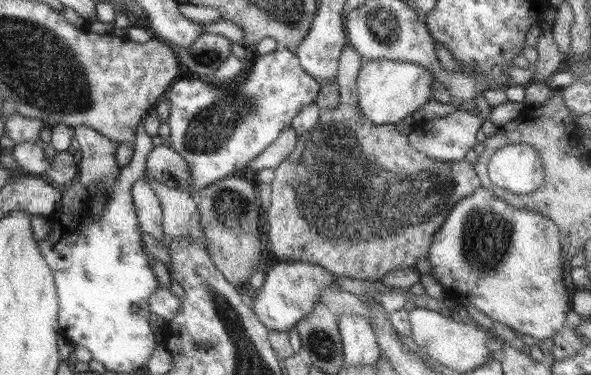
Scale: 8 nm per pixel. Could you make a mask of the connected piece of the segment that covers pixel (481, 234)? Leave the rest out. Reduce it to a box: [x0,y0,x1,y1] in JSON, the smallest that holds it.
[427,187,572,341]

